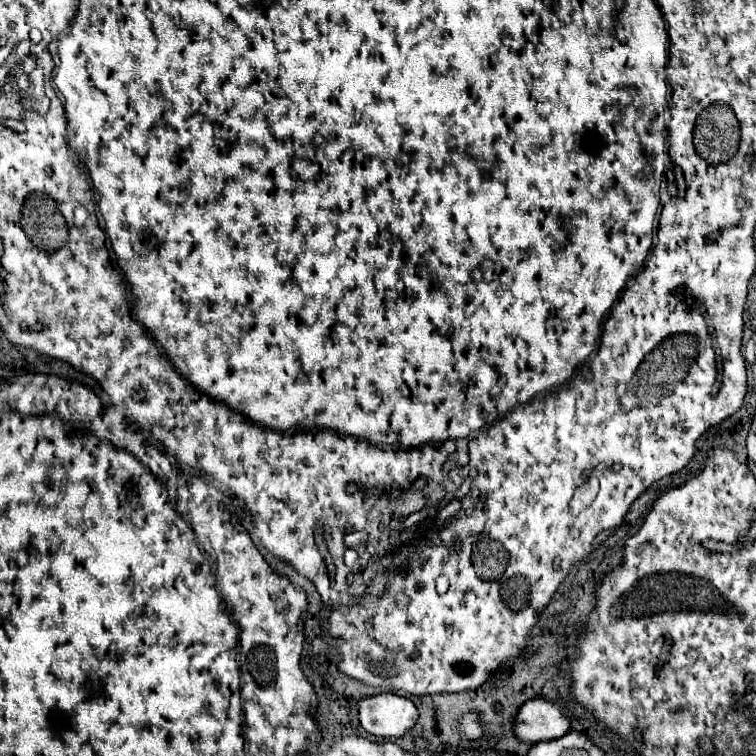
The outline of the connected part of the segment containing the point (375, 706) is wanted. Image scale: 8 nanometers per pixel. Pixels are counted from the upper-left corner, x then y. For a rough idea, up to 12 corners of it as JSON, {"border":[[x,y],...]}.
{"border":[[391,692],[357,700],[361,726],[401,738],[419,718]]}

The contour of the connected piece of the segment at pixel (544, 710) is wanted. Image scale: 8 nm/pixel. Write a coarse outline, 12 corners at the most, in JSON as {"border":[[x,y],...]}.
{"border":[[533,698],[515,718],[519,740],[537,744],[569,732],[557,702]]}

